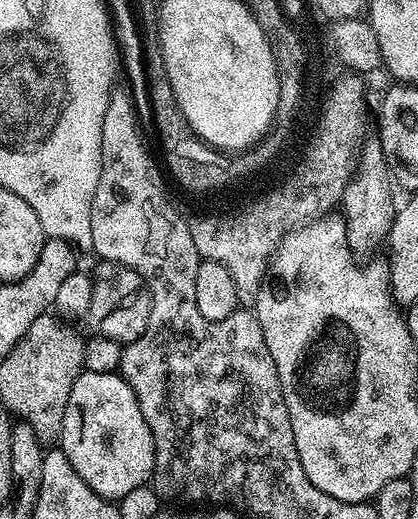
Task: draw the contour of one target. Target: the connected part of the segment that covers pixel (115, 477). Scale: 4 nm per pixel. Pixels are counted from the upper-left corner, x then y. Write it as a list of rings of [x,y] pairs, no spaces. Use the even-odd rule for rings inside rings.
[[[82,371],[72,386],[72,394],[68,394],[68,402],[64,410],[64,422],[60,437],[60,450],[72,462],[72,470],[96,490],[105,500],[118,502],[122,496],[136,487],[144,487],[151,483],[154,475],[154,439],[152,430],[148,430],[148,422],[144,422],[144,414],[140,414],[140,406],[136,402],[136,394],[132,386],[118,372],[96,374]]]

